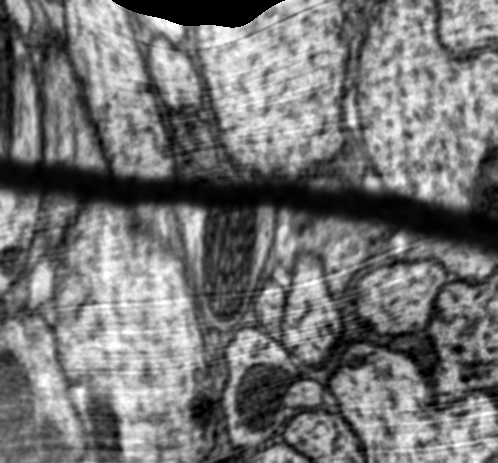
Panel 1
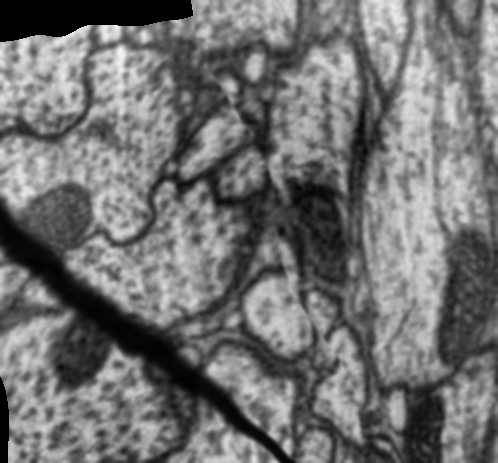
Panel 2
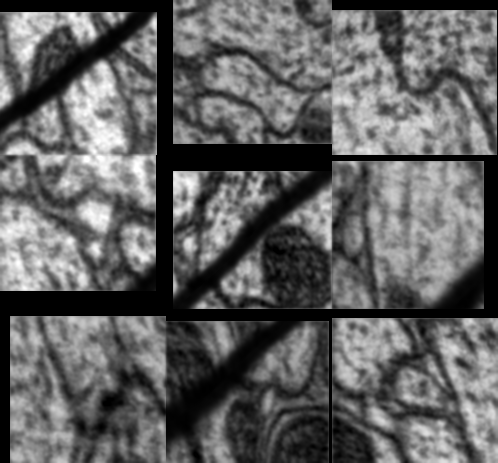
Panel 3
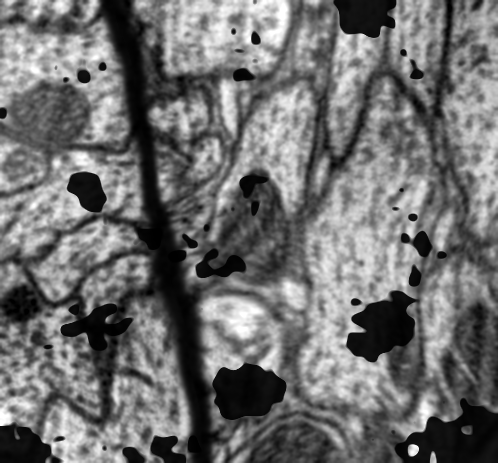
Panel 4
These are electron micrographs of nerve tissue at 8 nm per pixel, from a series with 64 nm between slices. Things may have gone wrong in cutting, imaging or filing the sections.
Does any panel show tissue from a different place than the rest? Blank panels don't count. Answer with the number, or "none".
none

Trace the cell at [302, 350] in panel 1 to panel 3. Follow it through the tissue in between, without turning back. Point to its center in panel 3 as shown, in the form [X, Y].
[94, 108]

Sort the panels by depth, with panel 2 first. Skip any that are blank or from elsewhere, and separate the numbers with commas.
2, 3, 4, 1

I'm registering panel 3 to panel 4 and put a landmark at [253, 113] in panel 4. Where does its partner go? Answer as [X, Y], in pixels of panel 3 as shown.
[71, 255]

